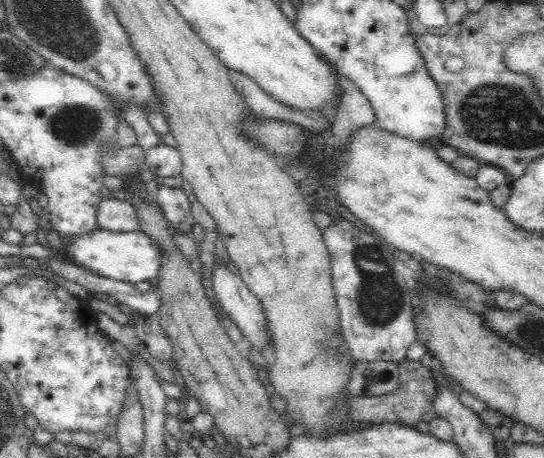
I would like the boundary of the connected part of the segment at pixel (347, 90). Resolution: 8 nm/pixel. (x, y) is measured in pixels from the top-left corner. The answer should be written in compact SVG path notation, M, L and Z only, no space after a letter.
M317 50L314 52L322 62L326 62L330 66L330 70L338 82L338 88L340 88L339 97L334 105L336 115L332 124L332 144L333 147L342 147L346 143L346 139L356 131L356 127L371 125L375 121L375 113L372 103L360 91L360 88L356 87L354 82L346 78L345 75L337 73L337 69L327 61L325 55Z

